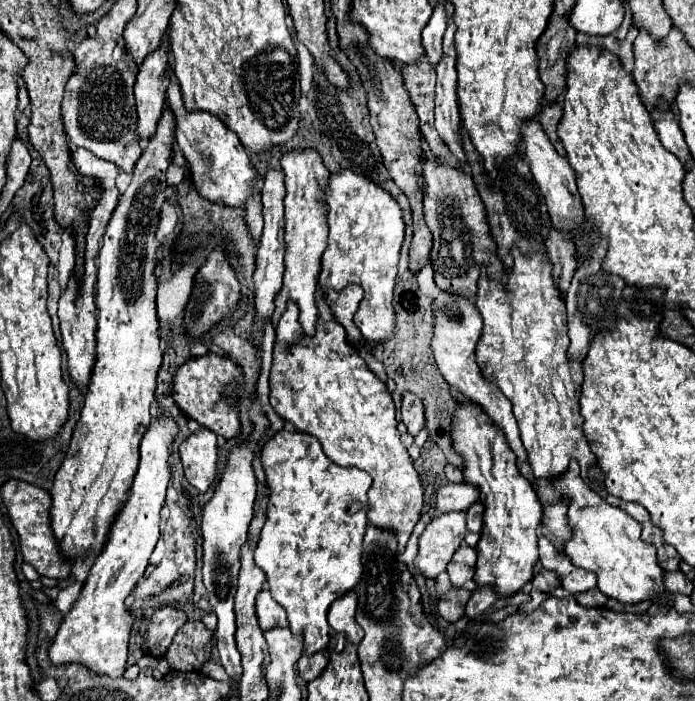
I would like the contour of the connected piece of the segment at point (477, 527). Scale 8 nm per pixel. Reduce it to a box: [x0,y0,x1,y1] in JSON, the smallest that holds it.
[467,503,483,533]

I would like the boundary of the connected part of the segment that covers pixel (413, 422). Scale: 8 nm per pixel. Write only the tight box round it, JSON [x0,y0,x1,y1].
[401,393,425,435]

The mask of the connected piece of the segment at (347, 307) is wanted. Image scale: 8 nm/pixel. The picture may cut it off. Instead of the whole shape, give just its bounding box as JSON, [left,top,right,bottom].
[325,285,363,347]

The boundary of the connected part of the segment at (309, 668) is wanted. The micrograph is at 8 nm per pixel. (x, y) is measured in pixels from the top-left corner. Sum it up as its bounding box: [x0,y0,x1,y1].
[297,651,329,681]

